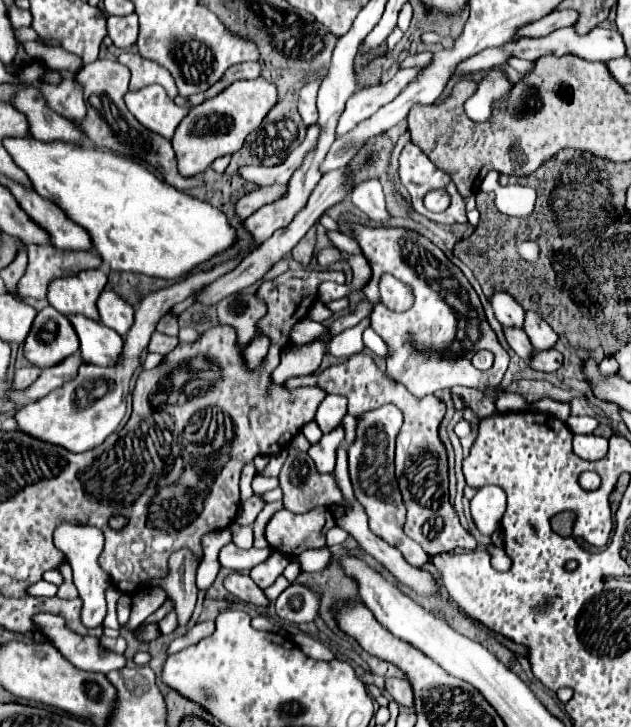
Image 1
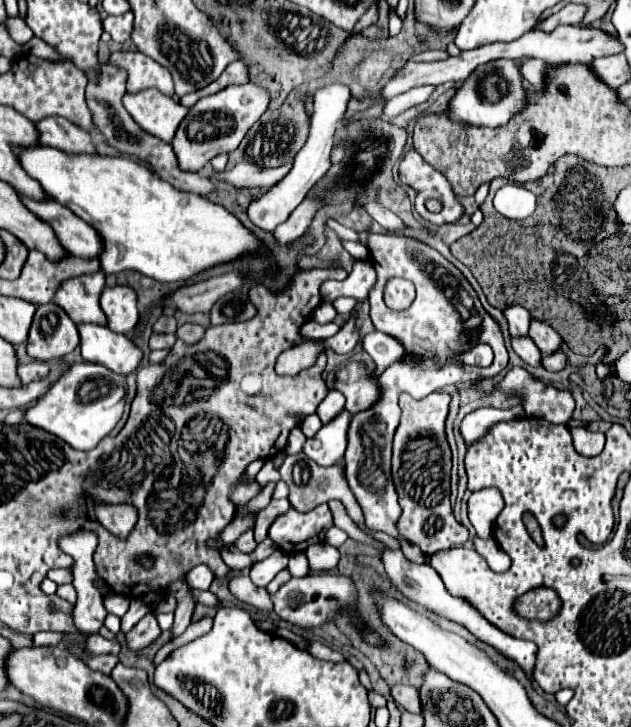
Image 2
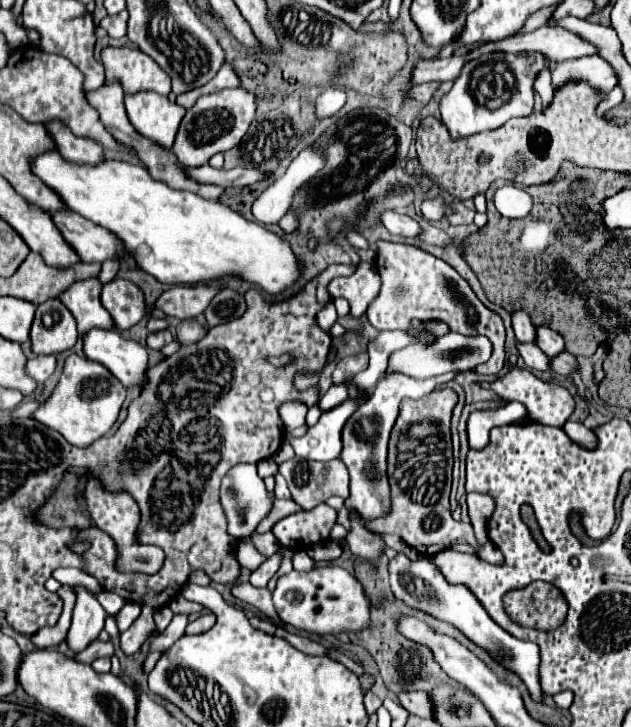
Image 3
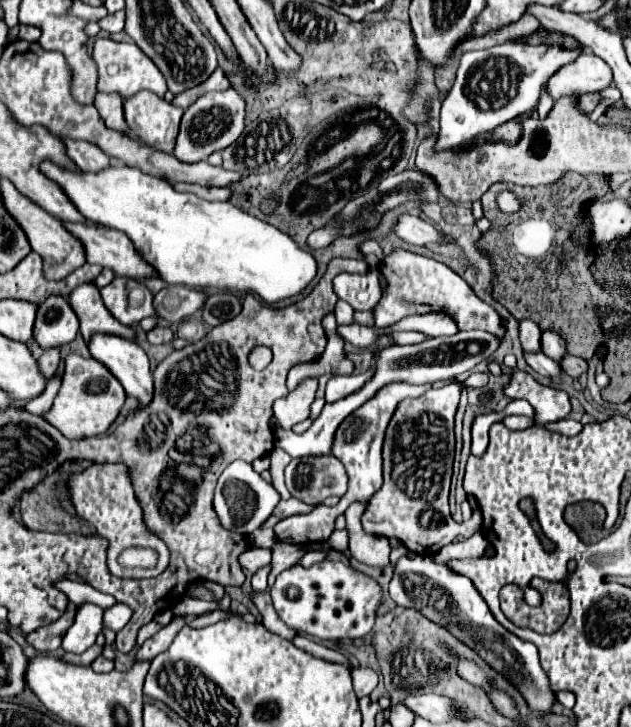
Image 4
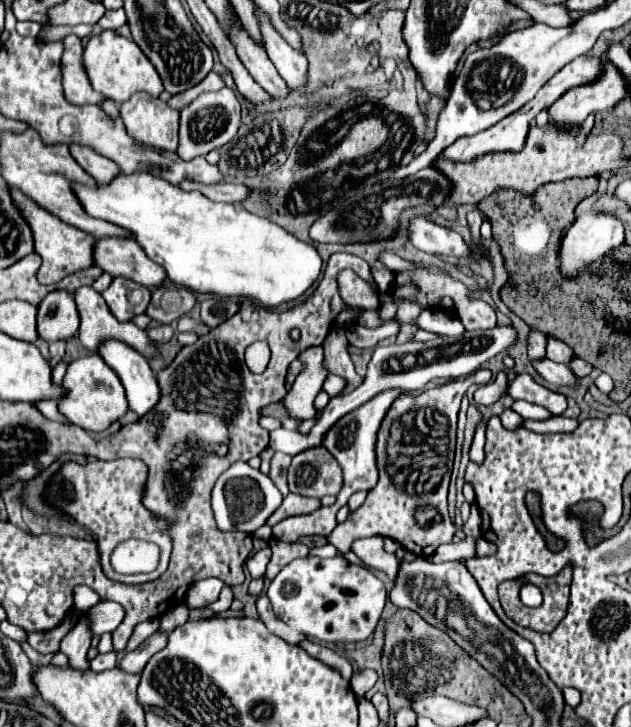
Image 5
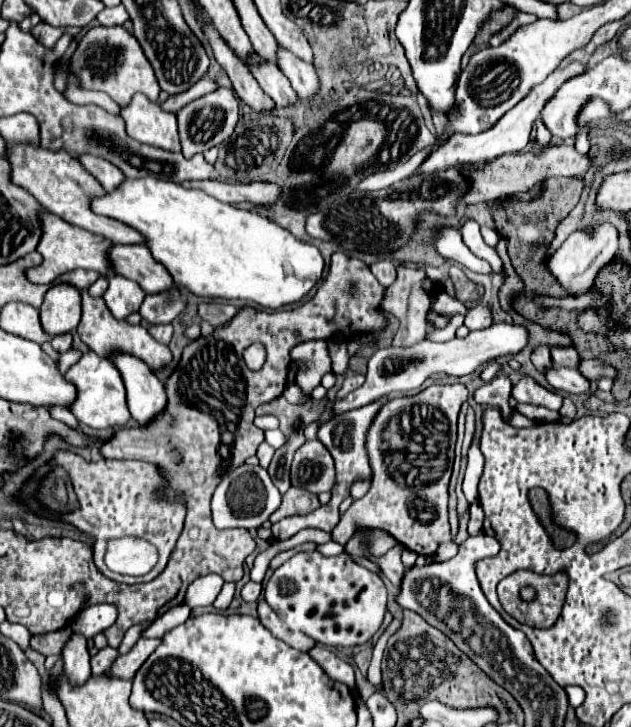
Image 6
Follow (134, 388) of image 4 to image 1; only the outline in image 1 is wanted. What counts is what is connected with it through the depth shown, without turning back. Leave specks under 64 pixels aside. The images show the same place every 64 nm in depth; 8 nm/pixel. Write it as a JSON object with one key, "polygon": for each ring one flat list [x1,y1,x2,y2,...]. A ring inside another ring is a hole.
{"polygon":[[68,314,68,320,78,334,80,354,88,364,114,366,118,362,124,340,114,330,82,314]]}

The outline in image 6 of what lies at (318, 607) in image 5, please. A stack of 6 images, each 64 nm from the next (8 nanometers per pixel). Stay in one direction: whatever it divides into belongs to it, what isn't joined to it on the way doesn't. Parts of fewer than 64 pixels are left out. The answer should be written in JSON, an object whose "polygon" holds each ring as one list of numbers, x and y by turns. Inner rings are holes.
{"polygon":[[314,550,292,556,272,572,264,588,264,596,270,608,280,616,280,620,286,622,290,630,300,630,306,636,314,638,314,642,324,646,358,646,368,642,382,626,382,618,386,614,386,586,382,578,352,562,346,552,342,552,340,556,322,556]]}

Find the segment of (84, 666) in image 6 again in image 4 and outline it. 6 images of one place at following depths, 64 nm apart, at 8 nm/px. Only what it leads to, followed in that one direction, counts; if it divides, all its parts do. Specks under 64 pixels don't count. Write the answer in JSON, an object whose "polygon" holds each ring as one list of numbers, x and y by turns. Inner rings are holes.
{"polygon":[[80,604,74,624,68,628,62,640,62,648,74,654,82,654,84,650,88,650,96,642,96,636,102,632,102,614,104,610,96,604]]}

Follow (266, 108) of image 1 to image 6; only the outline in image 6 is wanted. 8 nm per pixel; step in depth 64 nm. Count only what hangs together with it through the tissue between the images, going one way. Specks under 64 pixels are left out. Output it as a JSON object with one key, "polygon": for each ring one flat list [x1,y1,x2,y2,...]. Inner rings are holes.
{"polygon":[[218,88,216,92,210,92,190,104,186,104,182,110,176,112,176,116,178,116,182,154,184,154,184,158,192,158,194,154,202,154,232,136,232,132,238,124,238,98,234,94,234,90]]}

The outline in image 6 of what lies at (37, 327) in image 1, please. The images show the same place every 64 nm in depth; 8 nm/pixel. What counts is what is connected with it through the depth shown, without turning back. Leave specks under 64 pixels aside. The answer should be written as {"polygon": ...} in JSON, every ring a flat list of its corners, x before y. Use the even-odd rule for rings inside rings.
{"polygon":[[70,284,52,286,40,308,42,330,50,336,74,332,80,322,80,292]]}

